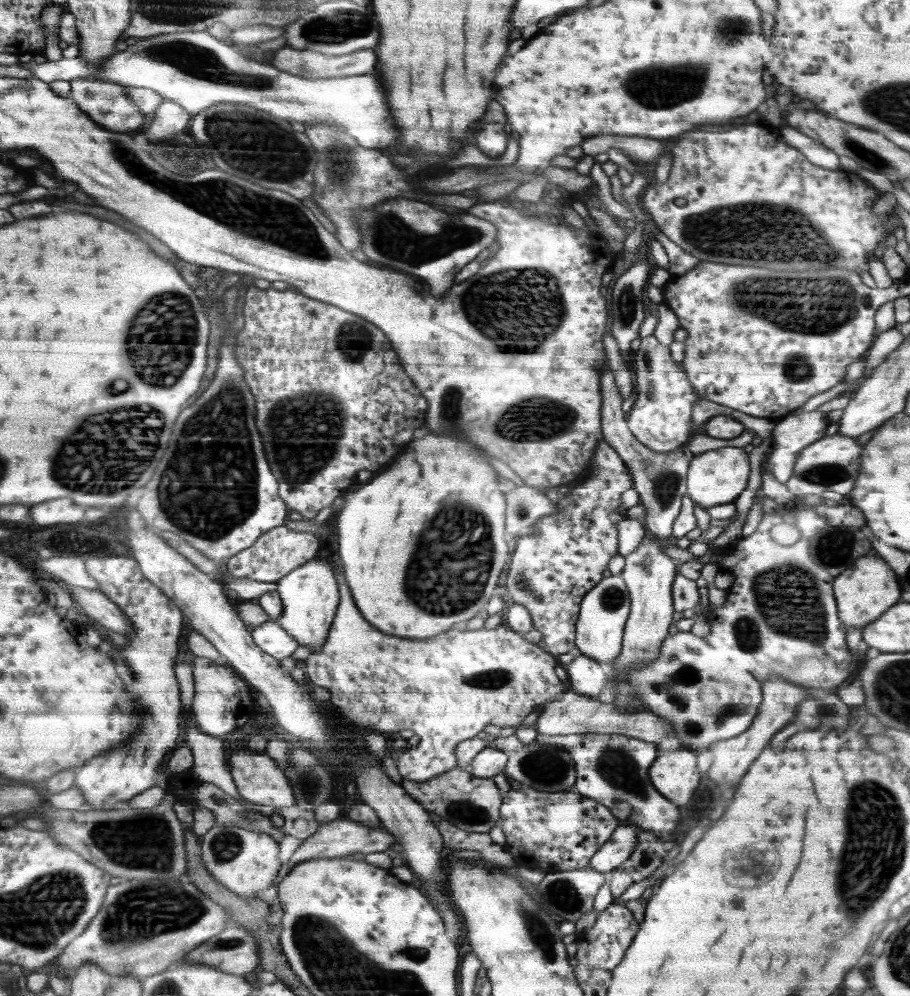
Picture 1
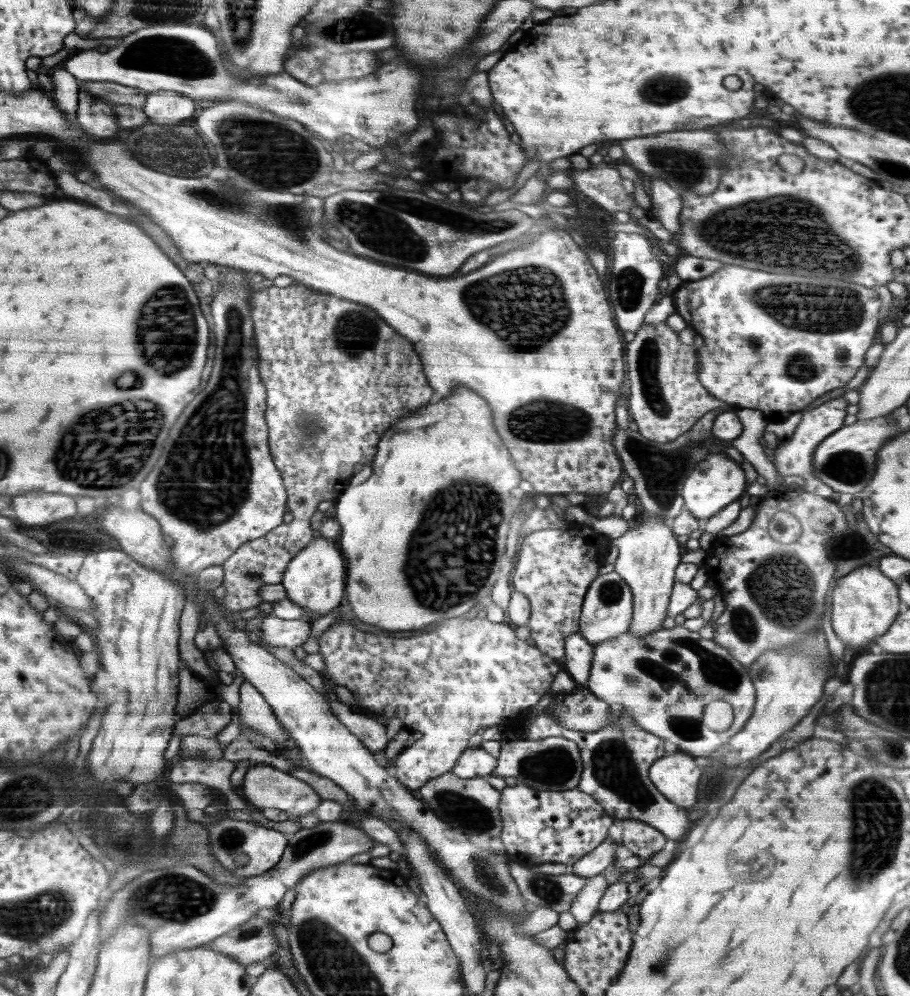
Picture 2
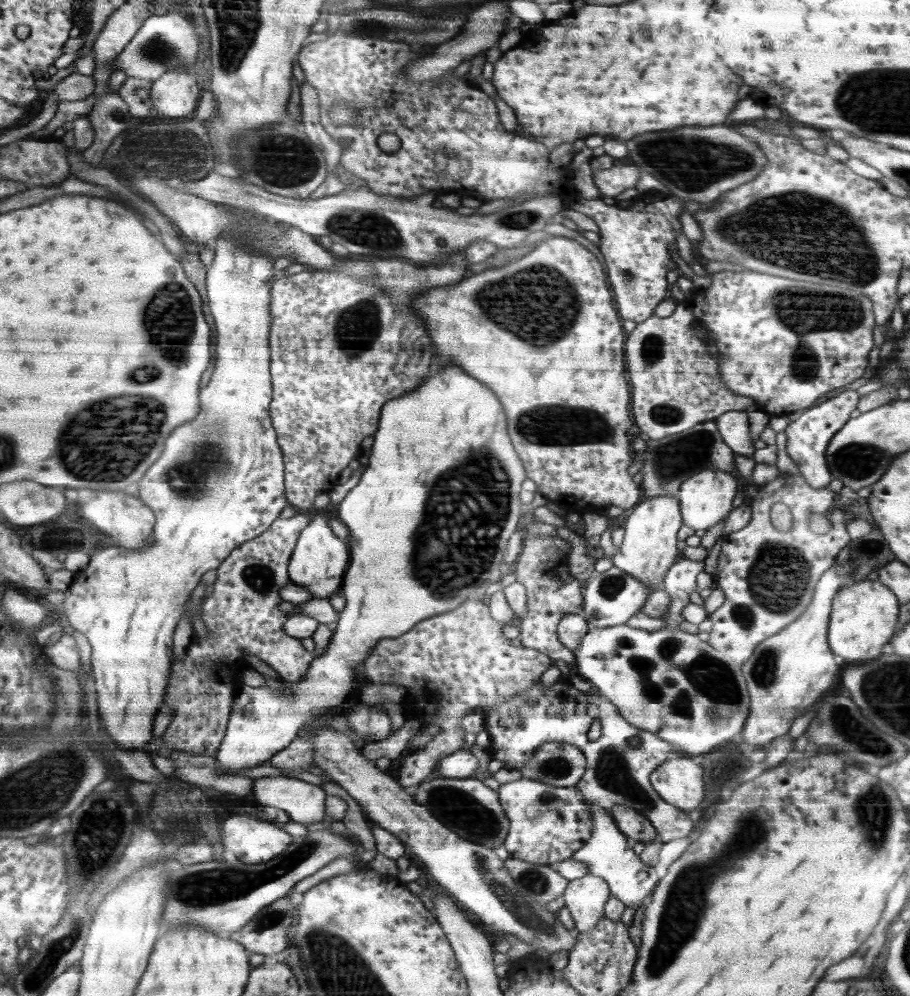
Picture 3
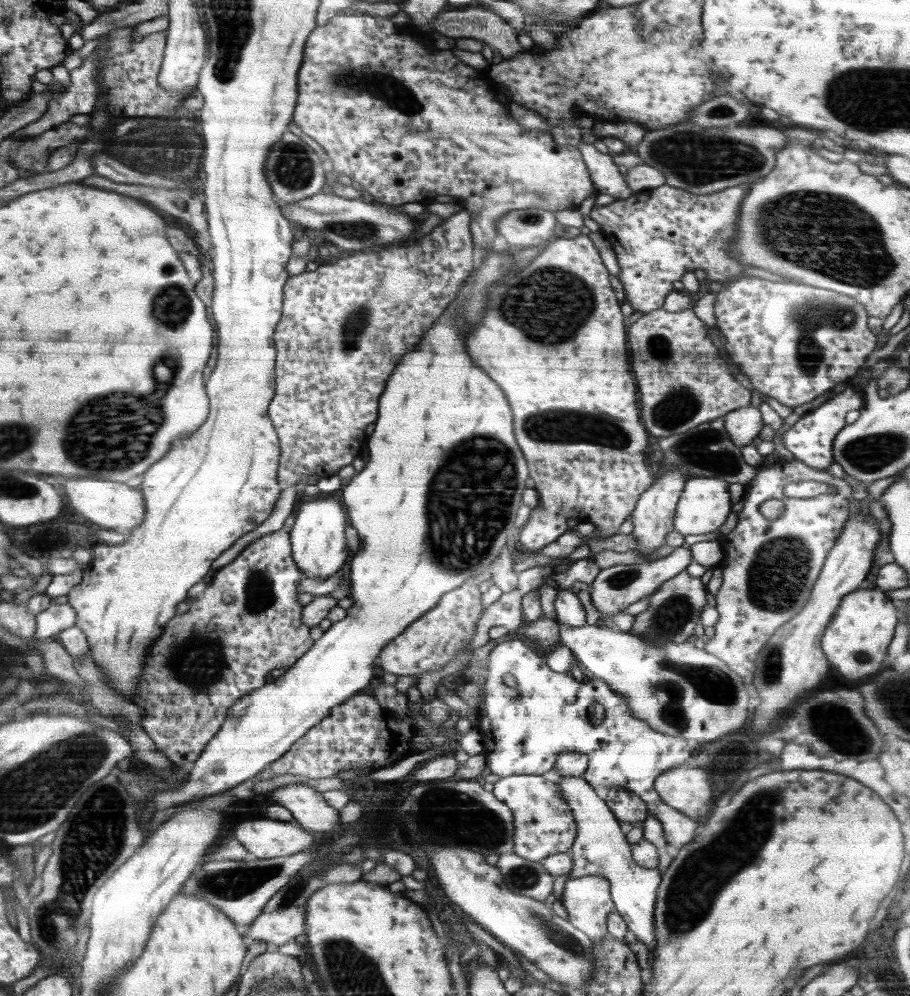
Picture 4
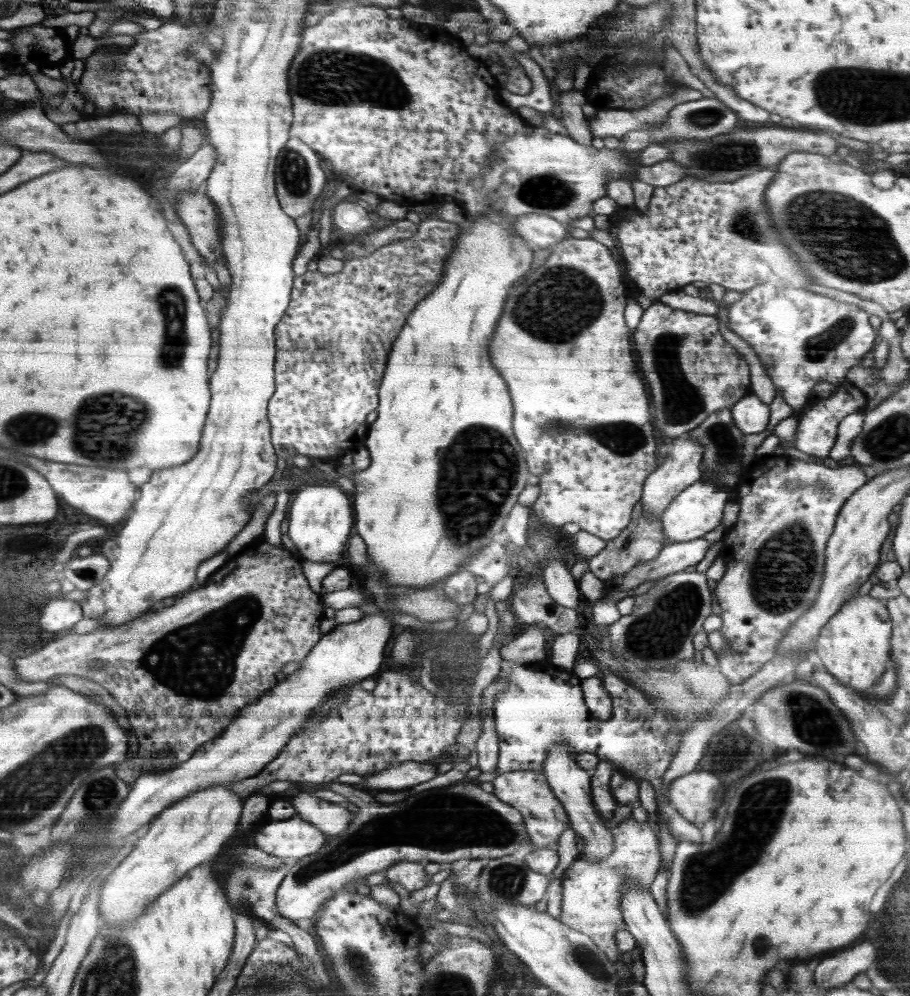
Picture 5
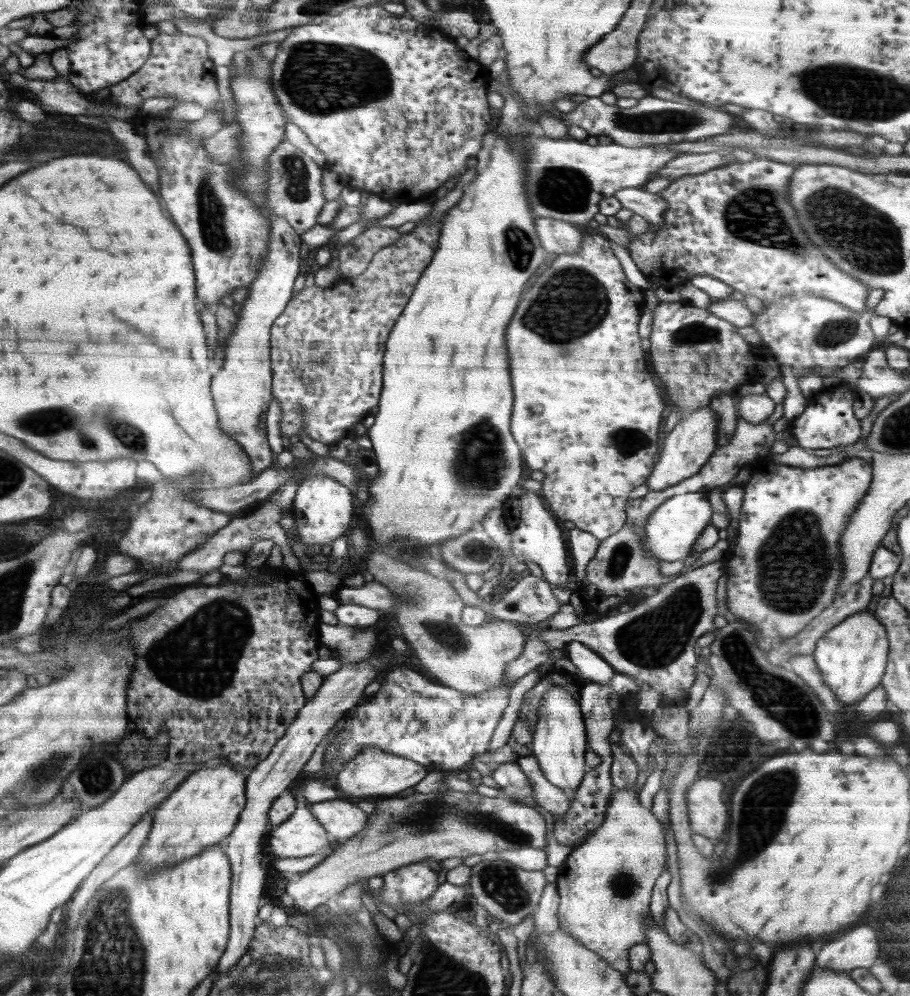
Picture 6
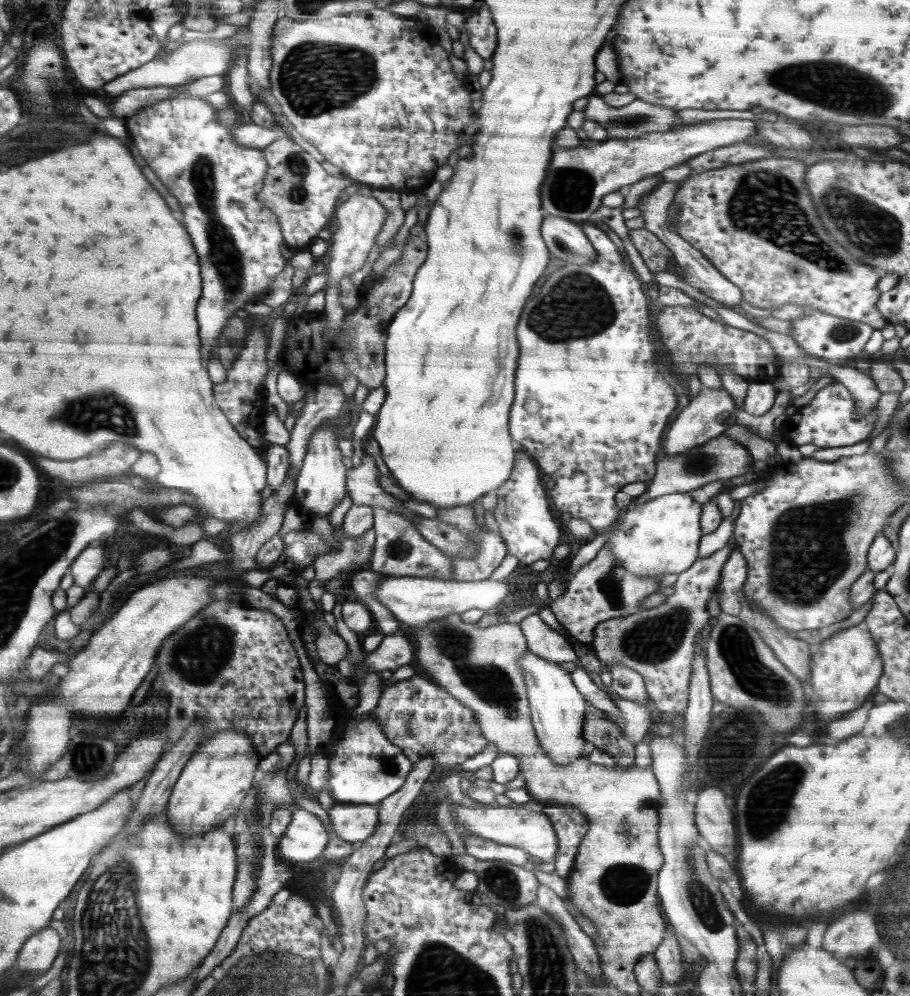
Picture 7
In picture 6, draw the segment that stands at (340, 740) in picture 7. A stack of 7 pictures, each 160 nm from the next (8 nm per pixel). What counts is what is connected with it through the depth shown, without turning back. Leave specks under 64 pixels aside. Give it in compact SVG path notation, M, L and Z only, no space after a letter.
M369 746L363 748L353 760L340 767L337 775L337 787L341 797L351 799L358 798L392 798L411 792L428 773L428 768L416 762L415 759L400 757L398 754L390 754L381 748Z

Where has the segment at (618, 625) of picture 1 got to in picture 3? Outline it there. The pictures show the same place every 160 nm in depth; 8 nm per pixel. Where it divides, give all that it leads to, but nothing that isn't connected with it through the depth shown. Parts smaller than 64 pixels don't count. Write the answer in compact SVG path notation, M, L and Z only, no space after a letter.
M614 566L602 573L594 572L585 587L582 590L582 614L590 631L626 624L636 613L640 612L649 594L652 593L652 589L640 583L638 578Z

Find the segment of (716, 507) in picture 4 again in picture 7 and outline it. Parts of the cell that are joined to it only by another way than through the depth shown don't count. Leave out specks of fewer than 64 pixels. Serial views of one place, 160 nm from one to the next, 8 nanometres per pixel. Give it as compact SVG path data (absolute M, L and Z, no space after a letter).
M686 493L665 494L642 504L632 502L626 508L620 526L613 527L614 531L608 535L606 543L611 546L615 561L633 575L650 578L661 578L663 574L679 575L698 561L698 544L703 533L700 532L700 514L703 514L702 504L694 502Z

